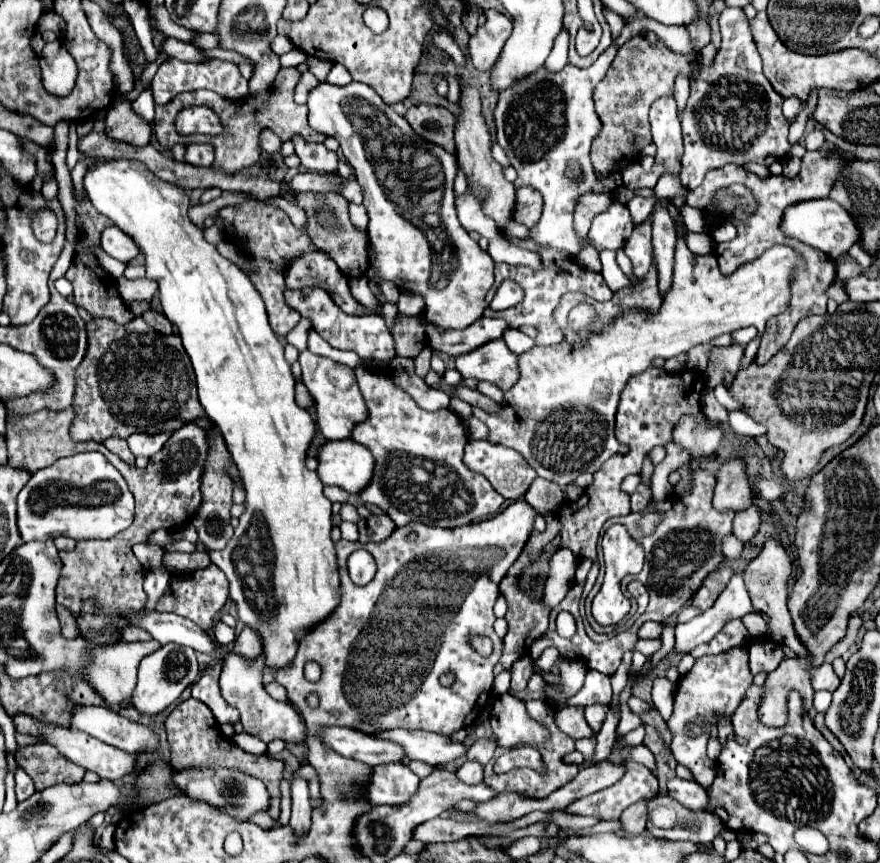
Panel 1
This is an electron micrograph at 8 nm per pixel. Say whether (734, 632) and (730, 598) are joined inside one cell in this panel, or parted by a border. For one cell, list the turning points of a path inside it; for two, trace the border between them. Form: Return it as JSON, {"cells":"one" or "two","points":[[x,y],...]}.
{"cells":"two","points":[[690,653],[699,645],[713,640],[714,636],[717,636],[718,632],[721,632],[722,628],[729,621],[742,619]]}

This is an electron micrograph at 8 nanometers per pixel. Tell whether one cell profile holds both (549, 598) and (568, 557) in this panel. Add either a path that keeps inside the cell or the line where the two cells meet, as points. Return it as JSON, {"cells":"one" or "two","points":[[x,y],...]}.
{"cells":"one","points":[[560,577]]}

